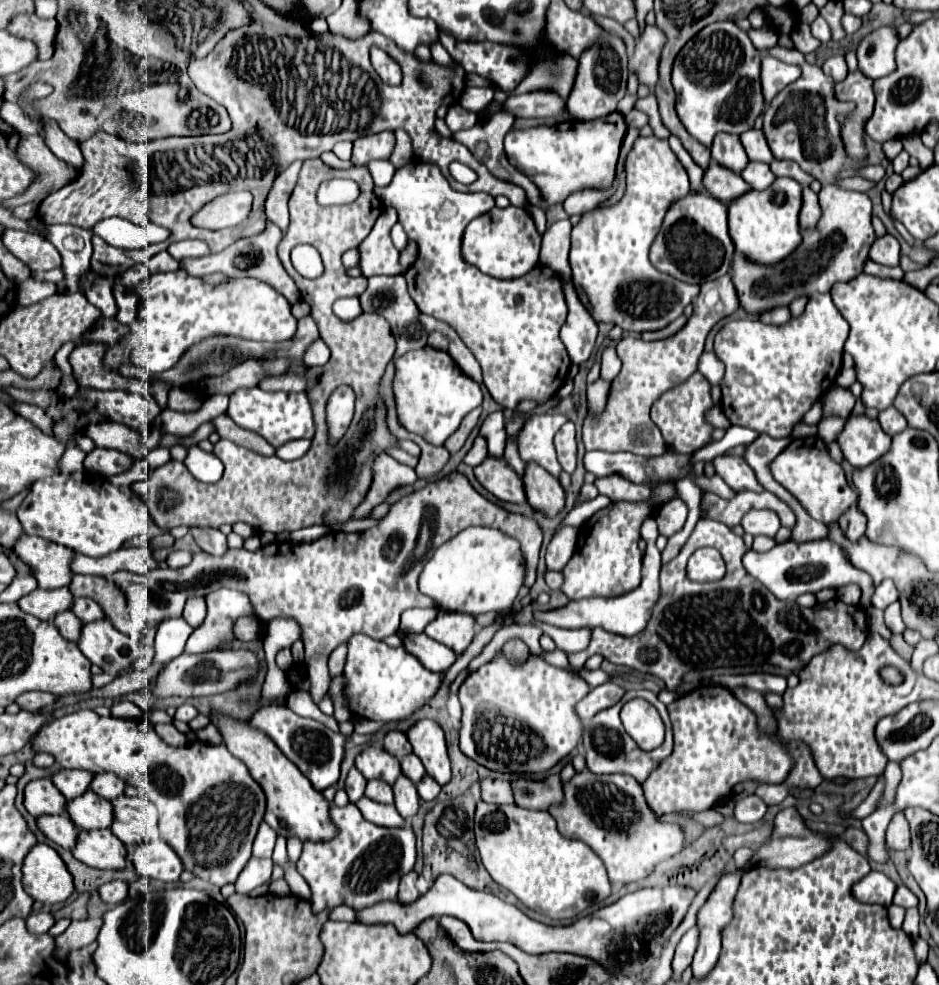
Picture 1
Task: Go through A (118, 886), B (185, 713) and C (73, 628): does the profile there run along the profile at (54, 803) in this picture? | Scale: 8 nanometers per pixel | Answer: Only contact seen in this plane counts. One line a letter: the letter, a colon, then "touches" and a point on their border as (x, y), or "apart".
A: apart
B: apart
C: apart

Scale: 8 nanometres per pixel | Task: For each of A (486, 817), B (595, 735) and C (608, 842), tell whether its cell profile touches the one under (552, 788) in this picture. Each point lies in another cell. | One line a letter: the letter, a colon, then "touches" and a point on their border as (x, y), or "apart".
A: touches (529, 808)
B: apart
C: touches (560, 801)

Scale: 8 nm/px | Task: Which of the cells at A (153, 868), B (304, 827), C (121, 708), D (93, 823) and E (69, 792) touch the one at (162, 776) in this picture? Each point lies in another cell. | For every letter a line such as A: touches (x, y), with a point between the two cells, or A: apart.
A: touches (171, 849)
B: touches (236, 757)
C: touches (126, 718)
D: apart
E: touches (77, 768)

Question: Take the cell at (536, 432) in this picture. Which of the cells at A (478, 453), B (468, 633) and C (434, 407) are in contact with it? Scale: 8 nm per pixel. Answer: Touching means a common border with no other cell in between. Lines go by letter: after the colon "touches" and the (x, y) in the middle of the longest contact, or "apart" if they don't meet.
A: apart
B: apart
C: apart

